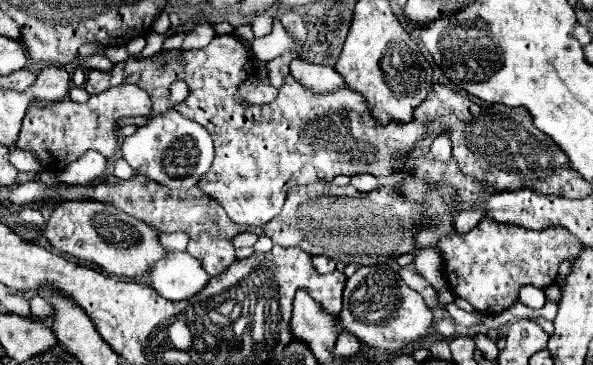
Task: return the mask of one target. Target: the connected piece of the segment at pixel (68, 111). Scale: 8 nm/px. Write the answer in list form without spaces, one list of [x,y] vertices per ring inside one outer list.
[[[117,86],[109,88],[97,96],[91,96],[85,104],[77,104],[71,100],[47,104],[47,106],[29,106],[29,112],[23,118],[23,126],[19,132],[17,148],[33,152],[43,168],[49,172],[61,172],[83,156],[87,150],[97,150],[105,158],[115,156],[119,148],[119,140],[115,138],[115,124],[121,116],[149,116],[151,100],[137,86]]]

